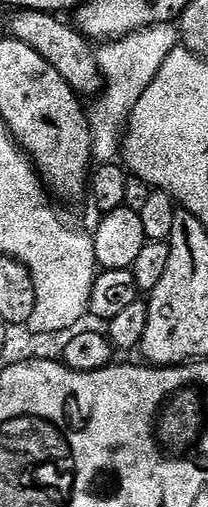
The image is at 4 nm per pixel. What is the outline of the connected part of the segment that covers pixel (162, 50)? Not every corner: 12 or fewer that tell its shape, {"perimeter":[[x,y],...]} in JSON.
{"perimeter":[[172,23],[100,45],[98,161],[118,159],[143,90],[177,47]]}

